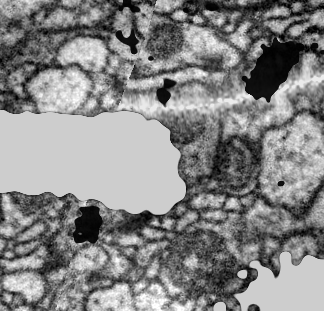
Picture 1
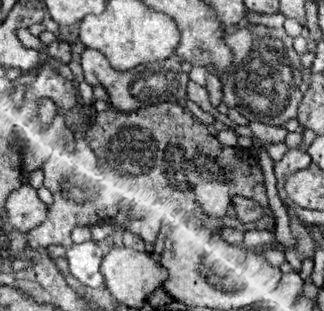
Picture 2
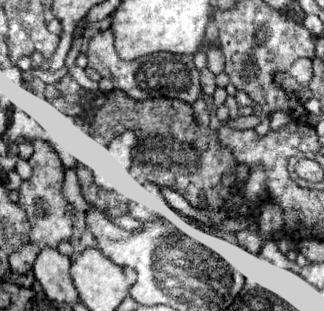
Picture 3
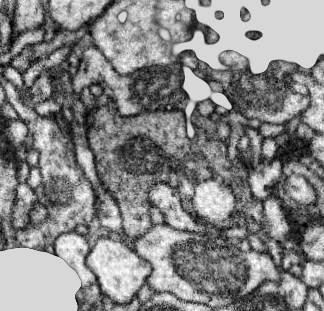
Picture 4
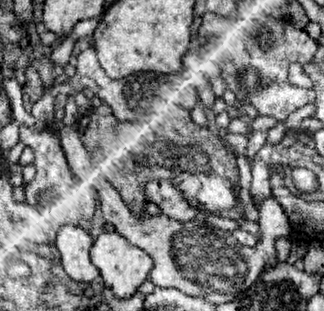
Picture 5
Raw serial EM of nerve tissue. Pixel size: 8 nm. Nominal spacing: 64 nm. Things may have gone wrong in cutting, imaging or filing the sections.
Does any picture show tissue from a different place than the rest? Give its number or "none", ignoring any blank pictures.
none

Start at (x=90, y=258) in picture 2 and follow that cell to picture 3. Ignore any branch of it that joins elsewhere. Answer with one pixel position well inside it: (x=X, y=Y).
(x=52, y=269)

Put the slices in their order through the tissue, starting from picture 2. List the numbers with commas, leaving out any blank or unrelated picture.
2, 1, 4, 5, 3

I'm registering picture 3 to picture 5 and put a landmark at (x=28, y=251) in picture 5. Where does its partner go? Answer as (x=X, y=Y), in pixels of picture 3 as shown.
(x=10, y=276)

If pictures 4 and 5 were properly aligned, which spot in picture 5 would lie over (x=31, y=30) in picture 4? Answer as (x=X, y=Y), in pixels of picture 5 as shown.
(x=26, y=36)

